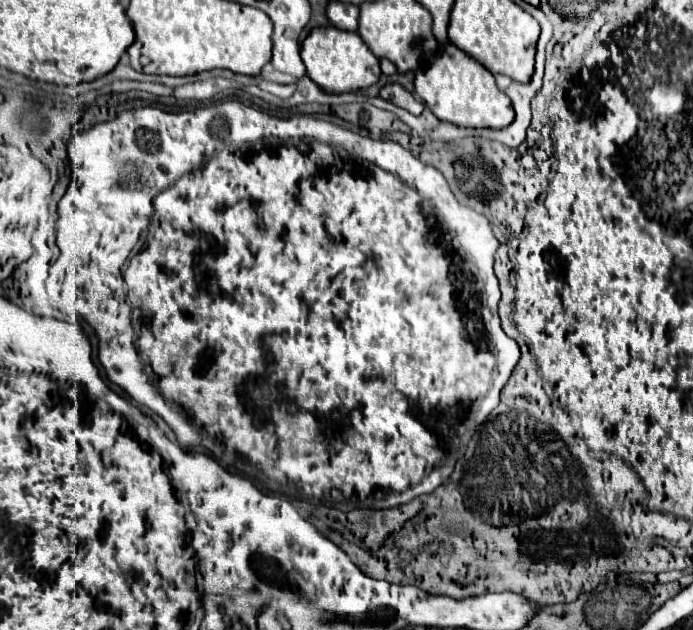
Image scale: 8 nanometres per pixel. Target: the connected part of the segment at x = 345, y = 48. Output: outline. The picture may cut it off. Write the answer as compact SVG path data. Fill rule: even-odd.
M336 26L314 28L302 42L300 50L302 62L306 66L306 76L316 82L328 94L344 94L368 88L380 78L380 60L372 54L372 50L358 38L356 32L338 30Z

